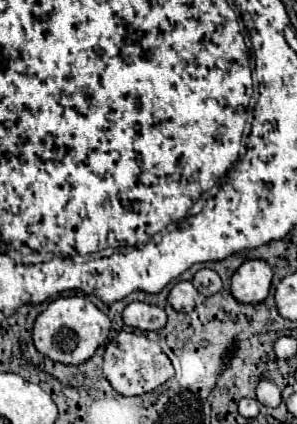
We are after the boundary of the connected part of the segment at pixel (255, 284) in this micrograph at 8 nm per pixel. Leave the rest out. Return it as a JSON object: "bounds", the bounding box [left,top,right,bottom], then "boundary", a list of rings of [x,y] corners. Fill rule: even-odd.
{"bounds":[231,259,273,305],"boundary":[[[261,259],[245,261],[233,275],[231,295],[245,305],[263,303],[269,295],[271,279],[273,279],[273,271],[265,261]]]}

